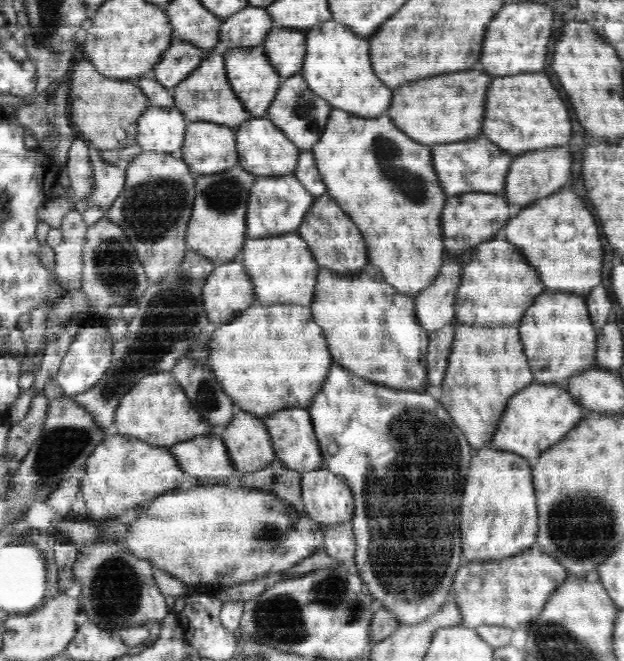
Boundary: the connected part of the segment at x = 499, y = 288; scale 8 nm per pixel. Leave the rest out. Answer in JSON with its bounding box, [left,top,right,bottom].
[454,228,546,327]

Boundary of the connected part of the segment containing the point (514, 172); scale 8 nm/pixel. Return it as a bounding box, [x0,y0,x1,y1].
[502,146,572,207]

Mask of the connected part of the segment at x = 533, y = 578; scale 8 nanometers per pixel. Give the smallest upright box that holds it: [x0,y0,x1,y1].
[450,544,569,629]

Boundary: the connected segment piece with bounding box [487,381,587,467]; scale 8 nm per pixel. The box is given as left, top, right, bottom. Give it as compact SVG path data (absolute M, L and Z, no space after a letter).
M533 381L524 392L512 396L507 402L507 408L500 423L496 426L495 436L487 446L502 451L512 451L526 457L528 464L534 466L534 461L546 450L559 443L560 440L584 419L585 408L575 400L568 388L557 383L538 383Z

